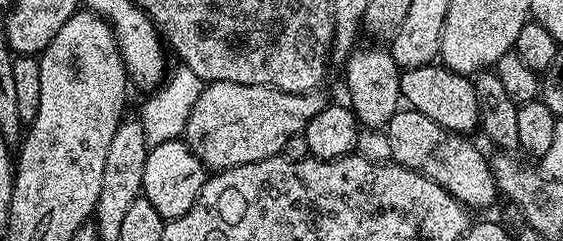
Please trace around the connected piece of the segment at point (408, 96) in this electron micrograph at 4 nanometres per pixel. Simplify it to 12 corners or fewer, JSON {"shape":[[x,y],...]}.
{"shape":[[440,62],[407,68],[401,99],[448,132],[478,131],[468,76]]}

